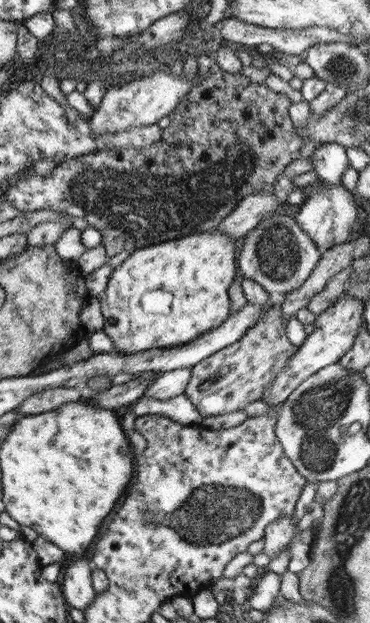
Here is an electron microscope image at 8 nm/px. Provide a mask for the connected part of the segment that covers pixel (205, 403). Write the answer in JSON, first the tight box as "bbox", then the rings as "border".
{"bbox":[182,298,298,417],"border":[[[274,298],[274,304],[261,313],[259,321],[246,329],[243,337],[192,366],[182,394],[196,407],[201,417],[231,413],[249,405],[260,397],[277,372],[287,366],[298,346],[289,343],[285,337],[286,321],[281,318],[279,307],[280,299]]]}

